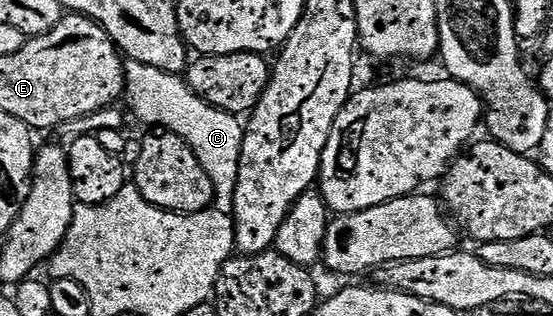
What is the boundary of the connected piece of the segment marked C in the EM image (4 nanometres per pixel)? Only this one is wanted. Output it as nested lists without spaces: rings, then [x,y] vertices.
[[[128,60],[124,66],[124,82],[125,97],[131,100],[136,119],[151,125],[147,127],[162,127],[166,132],[185,139],[185,143],[197,155],[201,167],[205,167],[205,175],[213,179],[213,208],[222,213],[234,214],[244,122],[236,114],[221,111],[198,97],[182,76],[153,66]]]

